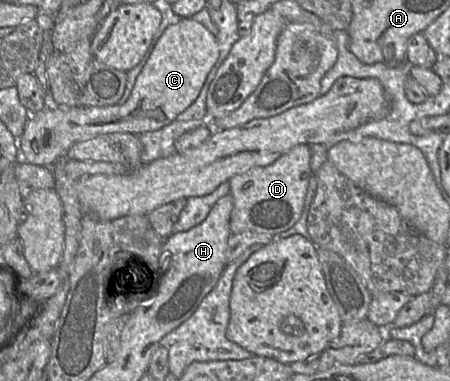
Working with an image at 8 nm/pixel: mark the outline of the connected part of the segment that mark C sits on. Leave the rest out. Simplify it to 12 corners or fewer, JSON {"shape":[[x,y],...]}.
{"shape":[[182,18],[155,44],[123,105],[44,108],[19,138],[51,167],[76,142],[176,120],[219,57]]}

